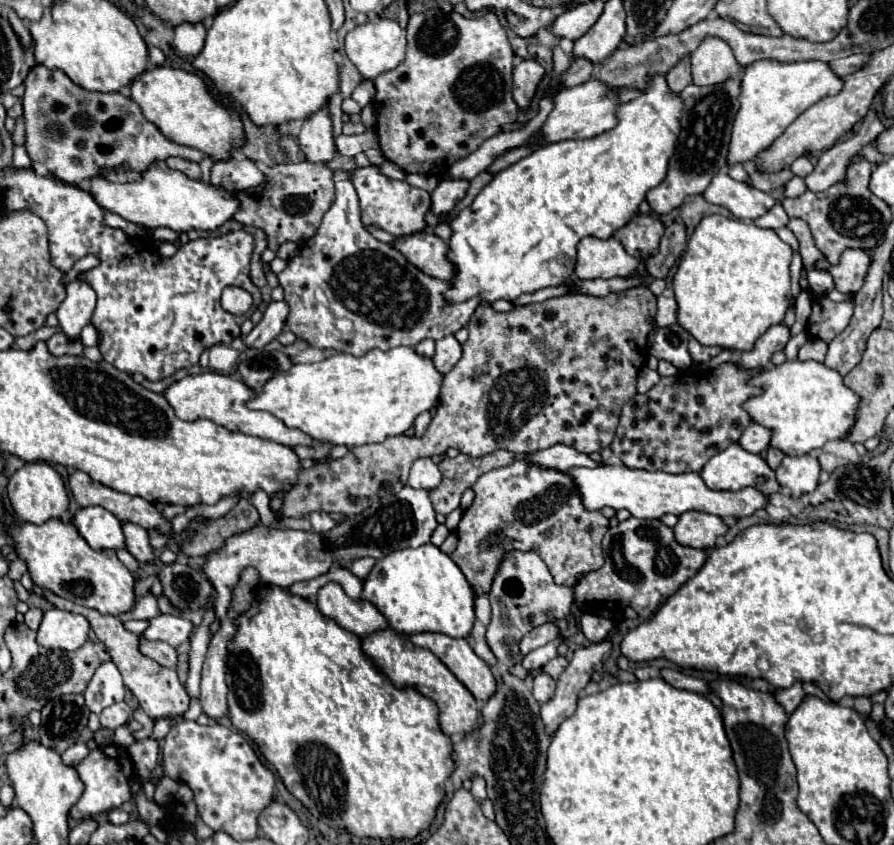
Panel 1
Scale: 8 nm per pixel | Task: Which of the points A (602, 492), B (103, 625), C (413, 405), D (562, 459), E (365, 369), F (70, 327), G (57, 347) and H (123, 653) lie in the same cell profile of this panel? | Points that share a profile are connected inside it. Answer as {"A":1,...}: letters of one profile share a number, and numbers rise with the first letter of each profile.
{"A":1,"B":2,"C":3,"D":4,"E":3,"F":5,"G":6,"H":2}

